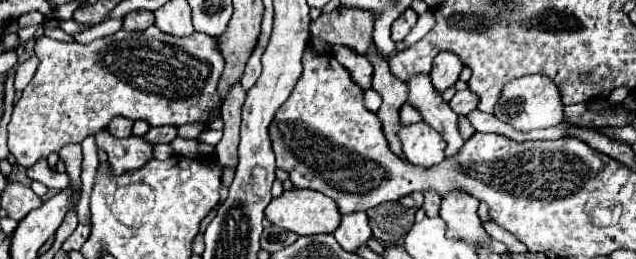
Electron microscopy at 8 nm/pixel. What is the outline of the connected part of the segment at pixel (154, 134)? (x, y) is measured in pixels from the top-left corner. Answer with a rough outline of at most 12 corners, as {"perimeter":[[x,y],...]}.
{"perimeter":[[151,127],[145,135],[153,145],[171,143],[177,127]]}

